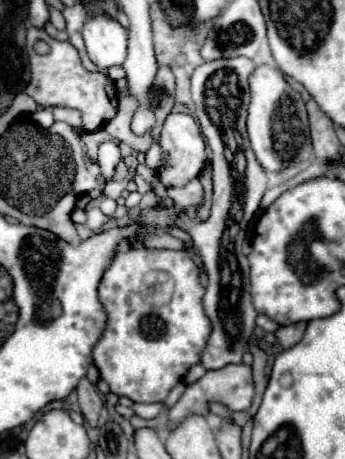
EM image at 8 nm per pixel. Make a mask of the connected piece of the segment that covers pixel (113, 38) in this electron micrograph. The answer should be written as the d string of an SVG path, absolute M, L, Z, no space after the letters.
M95 16L83 28L87 54L99 70L121 66L127 58L127 30L111 16Z

